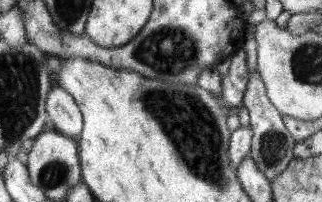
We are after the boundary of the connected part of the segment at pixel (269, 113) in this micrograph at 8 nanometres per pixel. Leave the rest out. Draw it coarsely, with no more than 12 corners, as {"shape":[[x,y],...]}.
{"shape":[[249,73],[241,105],[253,133],[249,157],[267,181],[293,161],[295,141]]}

